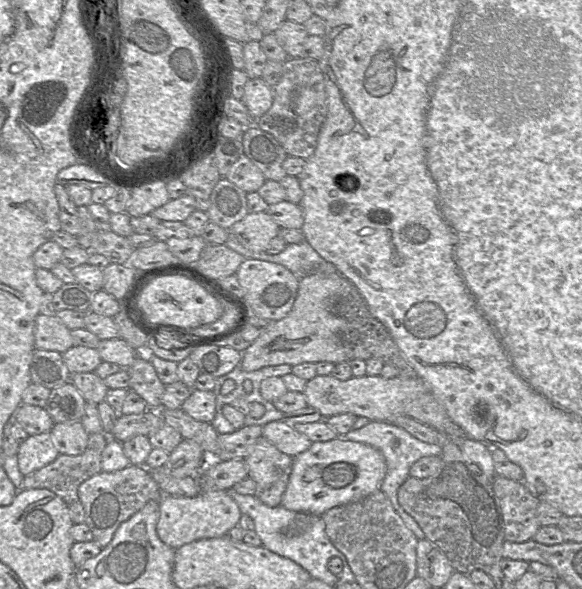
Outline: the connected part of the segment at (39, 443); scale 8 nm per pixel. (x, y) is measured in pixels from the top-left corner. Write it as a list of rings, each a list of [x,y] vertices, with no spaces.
[[[50,431],[29,437],[19,445],[18,467],[23,476],[28,476],[52,463],[60,453],[55,448]]]

